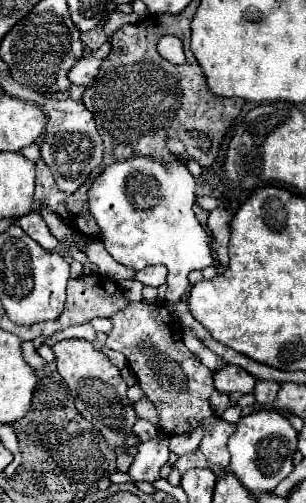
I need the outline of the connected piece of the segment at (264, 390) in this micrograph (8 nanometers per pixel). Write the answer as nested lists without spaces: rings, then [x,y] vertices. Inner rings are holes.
[[[257,382],[255,384],[255,390],[253,390],[257,404],[273,406],[275,404],[275,398],[277,398],[277,390],[279,390],[279,384],[277,382]]]

